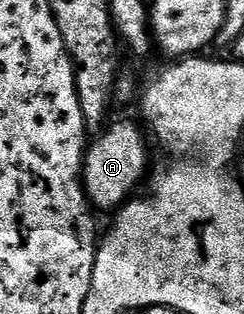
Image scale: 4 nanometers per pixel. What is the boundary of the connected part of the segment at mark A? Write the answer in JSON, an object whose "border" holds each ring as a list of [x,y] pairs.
{"border":[[[125,121],[122,125],[110,124],[96,138],[97,141],[85,150],[85,196],[94,210],[110,209],[116,211],[138,192],[141,180],[145,177],[145,168],[149,165],[149,149],[145,146],[146,134],[140,124],[132,125]]]}

